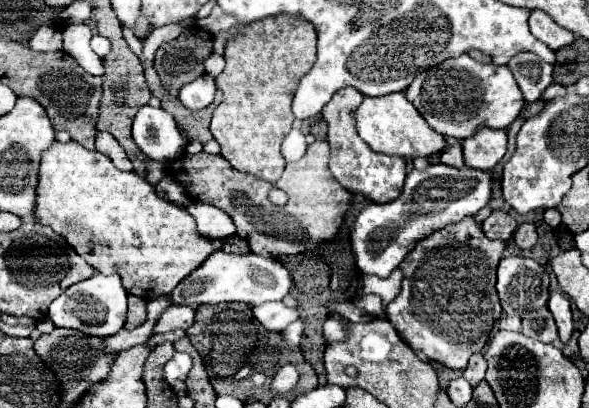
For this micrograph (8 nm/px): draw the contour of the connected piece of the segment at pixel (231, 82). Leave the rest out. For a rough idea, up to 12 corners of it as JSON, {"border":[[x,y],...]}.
{"border":[[303,18],[253,22],[225,50],[211,134],[277,182],[291,100],[315,62]]}

